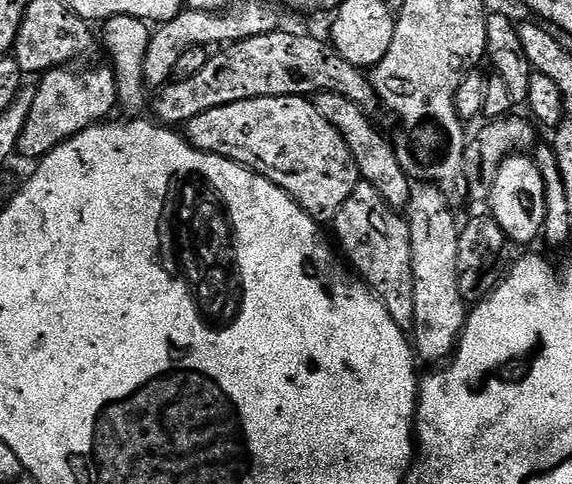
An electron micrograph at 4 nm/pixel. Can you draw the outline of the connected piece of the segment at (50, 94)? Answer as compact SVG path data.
M110 65L95 66L92 70L75 69L79 68L48 70L38 79L39 86L34 87L33 108L19 137L20 155L41 160L61 143L76 138L90 126L98 126L114 115L111 113L115 110L115 101L121 98L114 69Z

